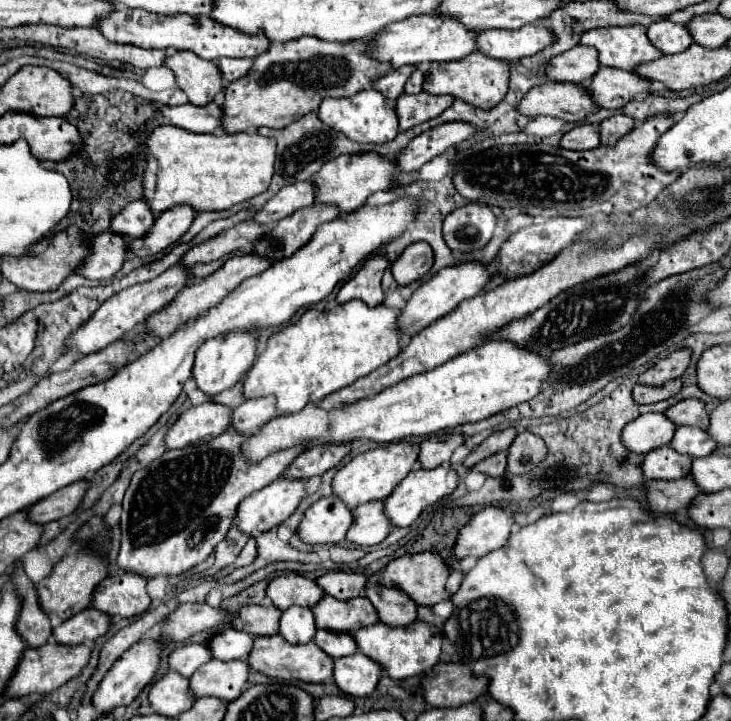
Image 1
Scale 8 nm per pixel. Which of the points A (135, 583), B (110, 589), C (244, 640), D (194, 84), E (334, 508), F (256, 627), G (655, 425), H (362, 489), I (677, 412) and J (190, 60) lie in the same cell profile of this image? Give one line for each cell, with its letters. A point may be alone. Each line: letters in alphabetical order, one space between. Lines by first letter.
A B
C
D J
E
F
G
H
I

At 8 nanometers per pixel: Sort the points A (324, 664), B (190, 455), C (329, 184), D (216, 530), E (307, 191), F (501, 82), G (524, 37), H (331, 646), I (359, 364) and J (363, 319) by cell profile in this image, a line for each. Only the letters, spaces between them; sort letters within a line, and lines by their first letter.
A
B D
C
E
F
G
H
I J

